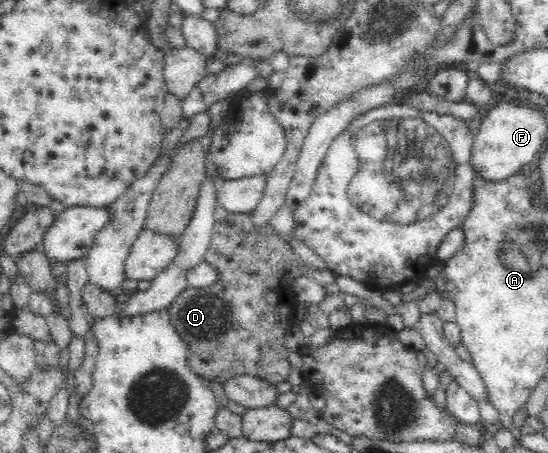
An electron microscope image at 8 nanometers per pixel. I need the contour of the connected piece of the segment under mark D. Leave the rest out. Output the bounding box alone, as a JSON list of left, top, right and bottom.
[164,213,308,384]

